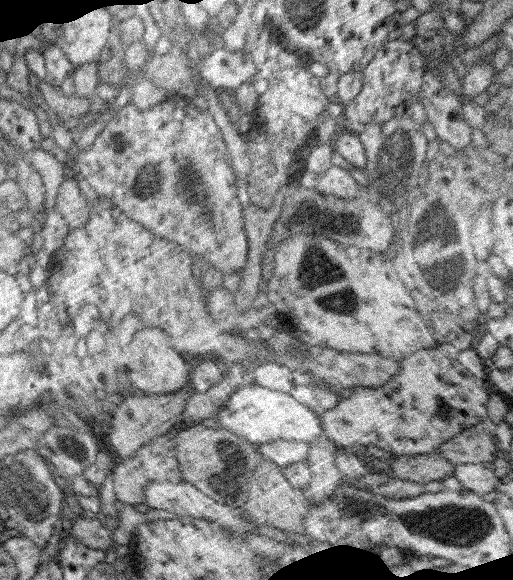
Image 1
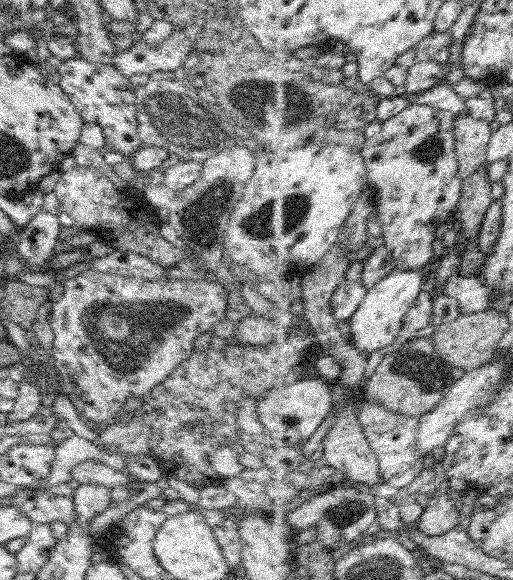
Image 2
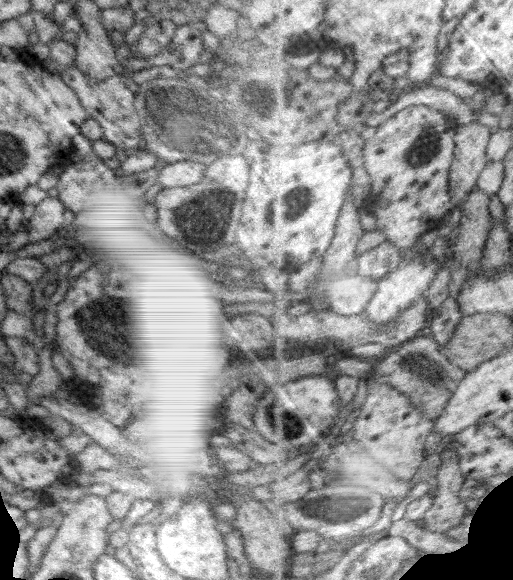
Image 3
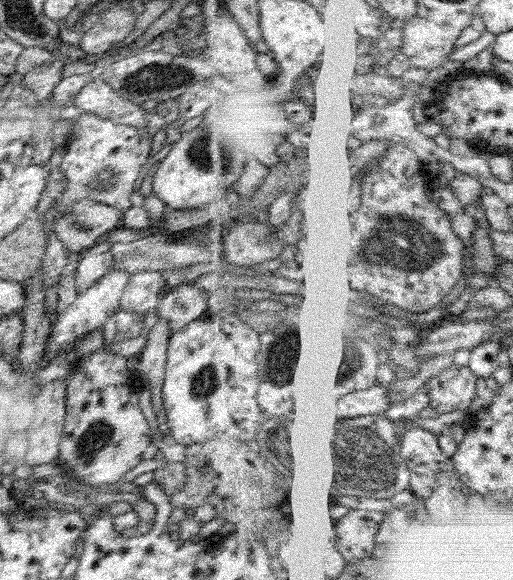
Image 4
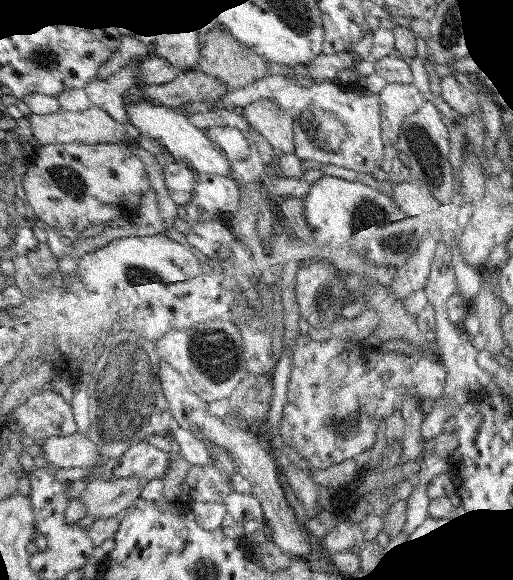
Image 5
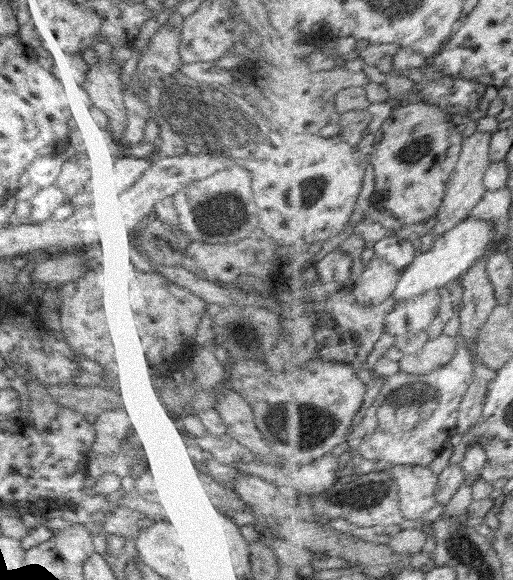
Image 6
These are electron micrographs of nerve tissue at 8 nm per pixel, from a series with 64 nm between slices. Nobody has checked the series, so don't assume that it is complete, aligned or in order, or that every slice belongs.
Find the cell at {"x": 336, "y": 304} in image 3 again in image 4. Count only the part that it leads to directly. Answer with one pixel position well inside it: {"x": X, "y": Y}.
{"x": 141, "y": 292}

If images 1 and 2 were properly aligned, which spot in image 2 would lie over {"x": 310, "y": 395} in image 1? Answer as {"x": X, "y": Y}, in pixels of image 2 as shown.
{"x": 373, "y": 272}

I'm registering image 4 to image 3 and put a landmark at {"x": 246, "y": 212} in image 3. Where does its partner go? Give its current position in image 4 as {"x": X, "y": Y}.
{"x": 252, "y": 366}

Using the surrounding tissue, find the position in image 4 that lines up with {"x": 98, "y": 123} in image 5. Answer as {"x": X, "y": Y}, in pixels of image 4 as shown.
{"x": 49, "y": 395}

